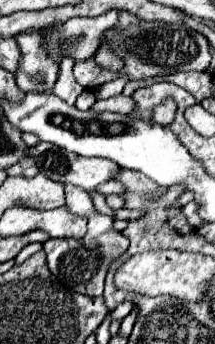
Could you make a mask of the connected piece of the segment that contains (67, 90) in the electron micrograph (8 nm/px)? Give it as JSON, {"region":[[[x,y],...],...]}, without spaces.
{"region":[[[64,58],[62,60],[60,78],[54,84],[54,94],[64,98],[68,104],[74,104],[76,98],[84,92],[84,88],[72,78],[72,66],[74,66],[74,60],[72,58]]]}

